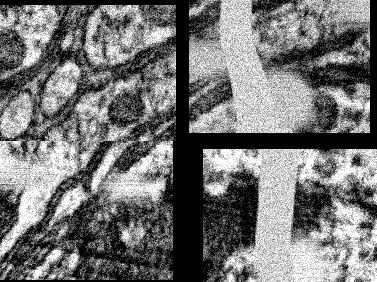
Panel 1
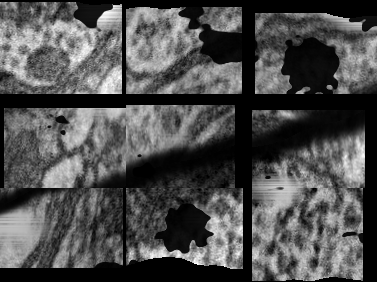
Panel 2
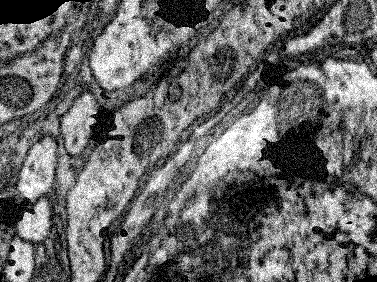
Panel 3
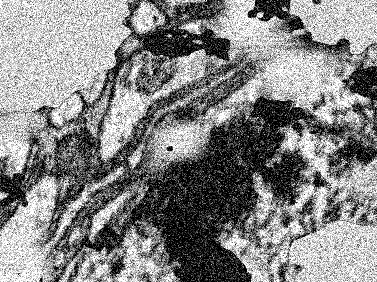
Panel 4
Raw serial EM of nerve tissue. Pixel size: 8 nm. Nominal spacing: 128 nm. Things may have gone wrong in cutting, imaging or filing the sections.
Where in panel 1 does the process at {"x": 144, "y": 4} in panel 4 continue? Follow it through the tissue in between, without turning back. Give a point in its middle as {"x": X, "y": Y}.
{"x": 64, "y": 82}

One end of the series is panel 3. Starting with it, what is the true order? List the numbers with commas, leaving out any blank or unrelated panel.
3, 1, 2, 4

